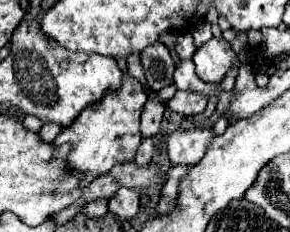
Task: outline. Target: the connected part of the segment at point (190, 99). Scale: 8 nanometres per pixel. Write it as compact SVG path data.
M176 91L176 95L168 101L168 107L180 115L198 115L206 109L208 99L200 93L192 93L192 91Z

